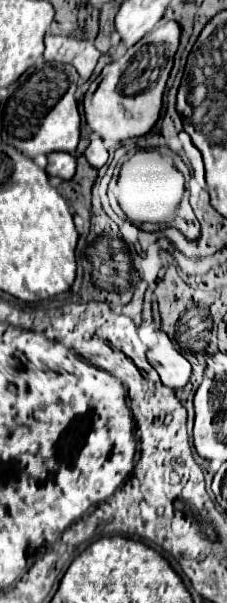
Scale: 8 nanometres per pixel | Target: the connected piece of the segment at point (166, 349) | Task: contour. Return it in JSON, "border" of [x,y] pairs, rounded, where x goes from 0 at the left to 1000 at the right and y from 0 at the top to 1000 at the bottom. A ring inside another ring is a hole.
{"border":[[[709,552],[700,569],[648,582],[648,595],[700,619],[709,635],[762,648],[806,645],[850,622],[833,595],[771,579],[771,572],[727,552]]]}

